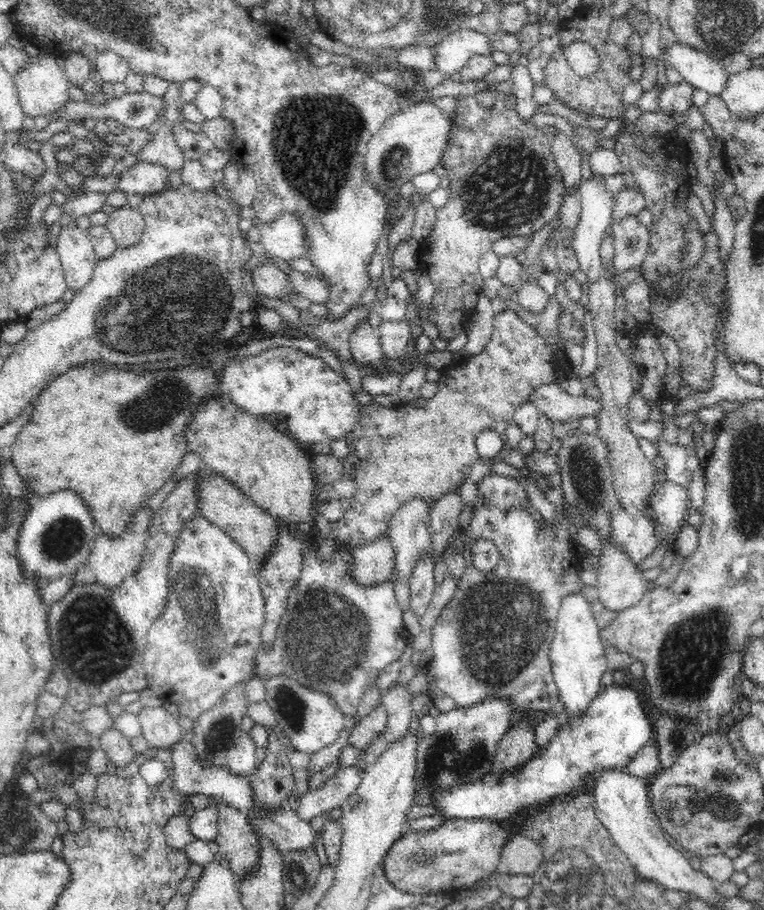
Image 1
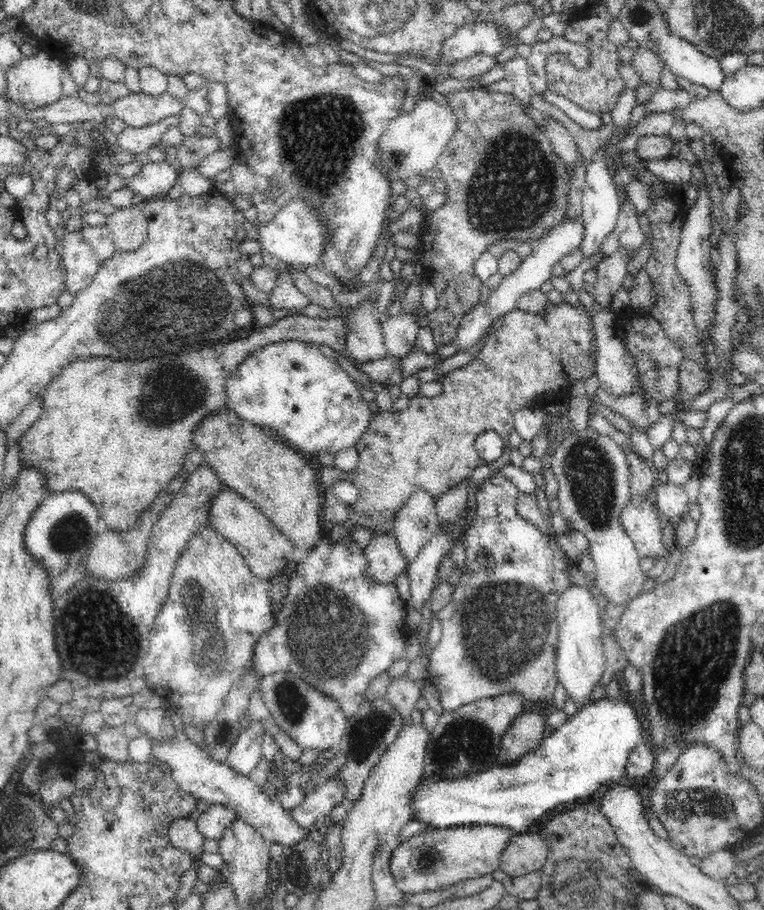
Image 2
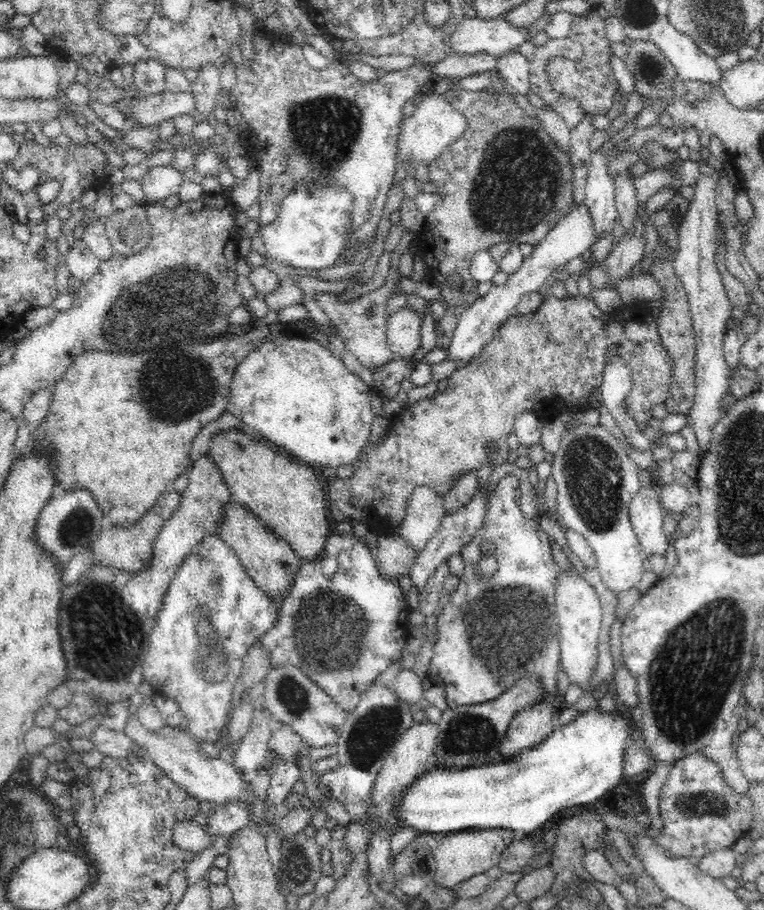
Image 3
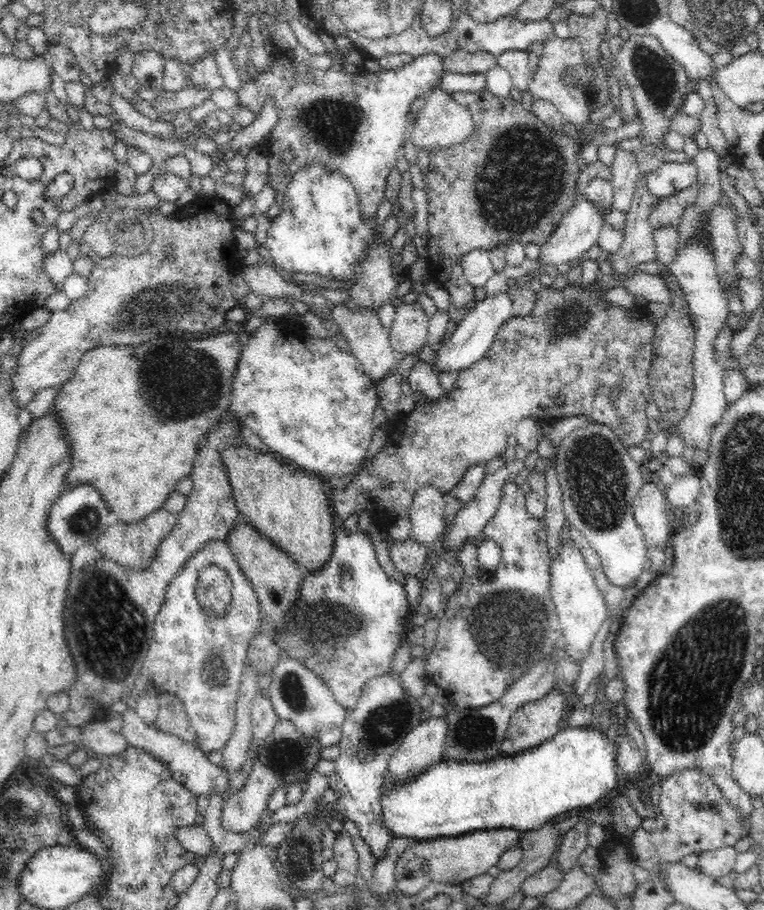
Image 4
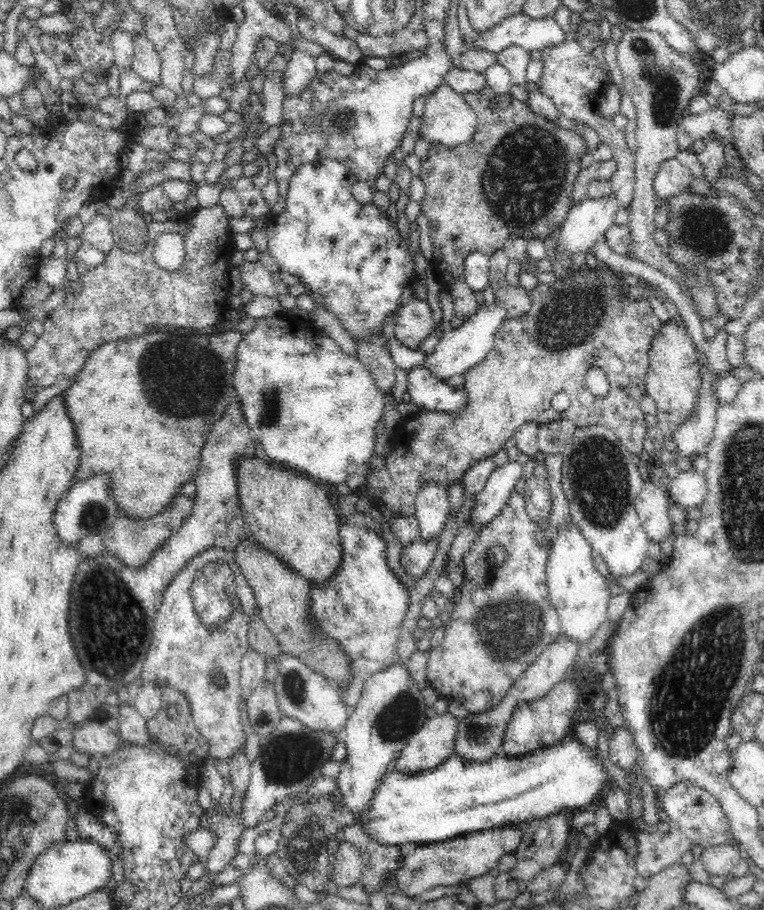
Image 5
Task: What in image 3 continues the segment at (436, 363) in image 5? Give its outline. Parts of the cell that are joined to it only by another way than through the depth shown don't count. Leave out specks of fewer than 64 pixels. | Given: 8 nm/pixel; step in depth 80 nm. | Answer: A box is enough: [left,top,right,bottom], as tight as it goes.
[446,204,596,366]

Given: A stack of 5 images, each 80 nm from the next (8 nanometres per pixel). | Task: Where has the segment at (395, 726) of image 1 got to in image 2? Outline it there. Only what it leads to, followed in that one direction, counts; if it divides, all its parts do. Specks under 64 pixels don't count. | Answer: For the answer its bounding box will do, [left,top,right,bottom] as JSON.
[388,674,421,726]

